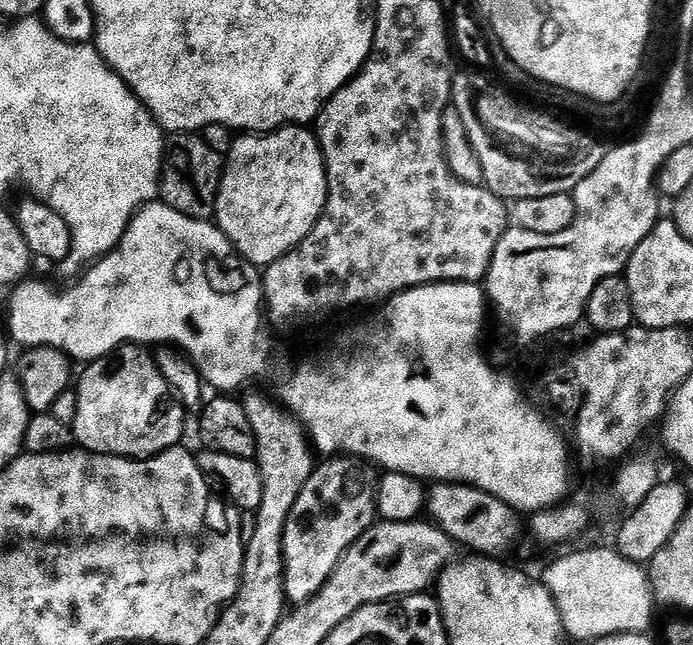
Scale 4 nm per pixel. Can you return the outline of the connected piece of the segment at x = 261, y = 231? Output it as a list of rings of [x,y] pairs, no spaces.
[[[289,126],[286,128],[277,128],[275,132],[262,132],[259,134],[240,134],[237,135],[234,146],[226,153],[224,161],[224,173],[221,176],[220,189],[217,192],[216,212],[214,223],[217,228],[221,228],[226,234],[226,238],[236,247],[244,259],[256,265],[263,270],[268,265],[278,262],[287,252],[292,252],[300,245],[302,241],[314,230],[314,226],[320,221],[320,216],[324,212],[324,207],[328,201],[328,175],[324,165],[324,155],[320,149],[320,142],[316,138],[315,131],[308,126]]]

